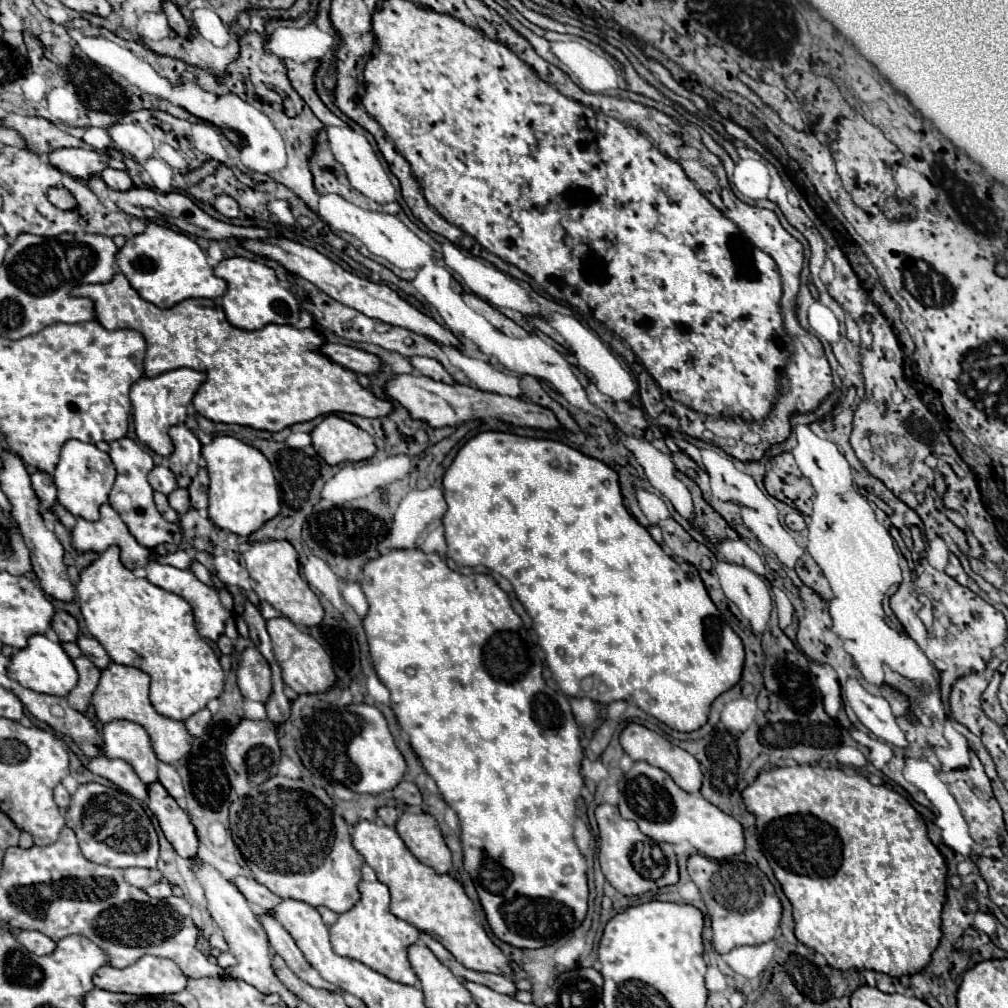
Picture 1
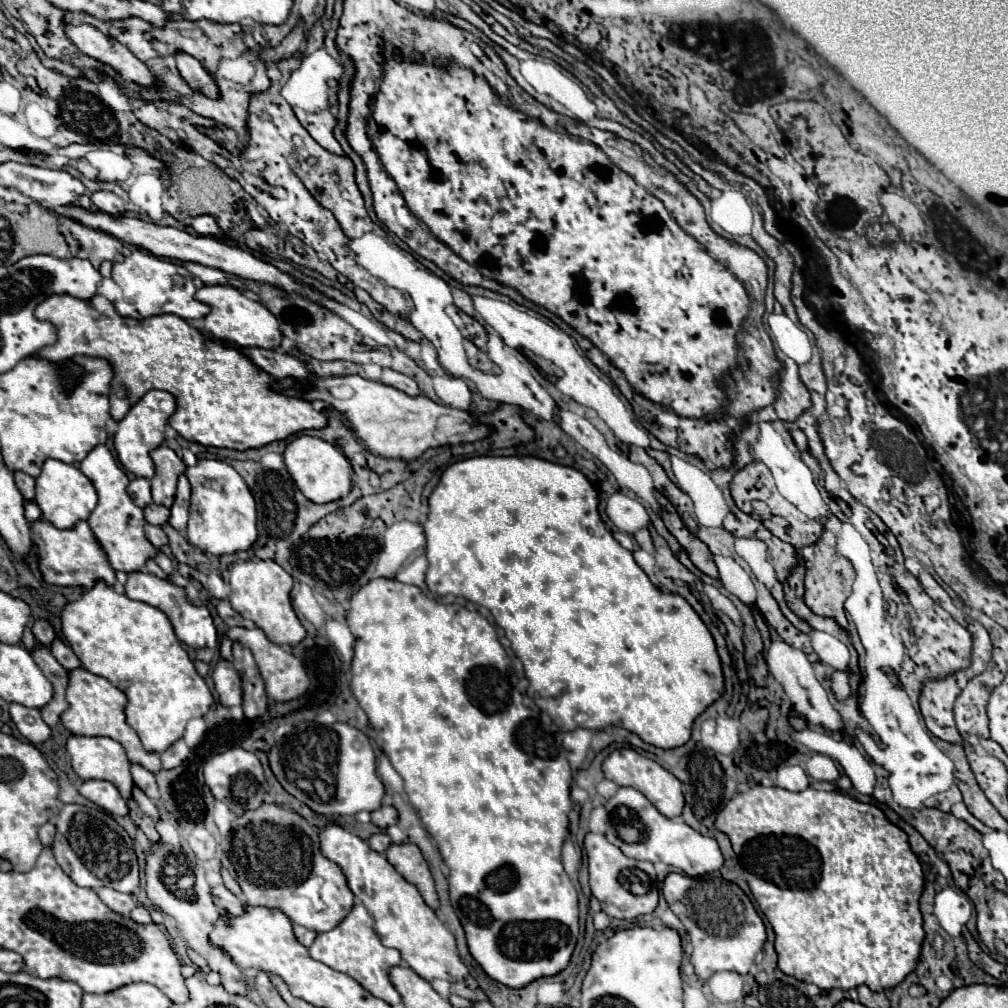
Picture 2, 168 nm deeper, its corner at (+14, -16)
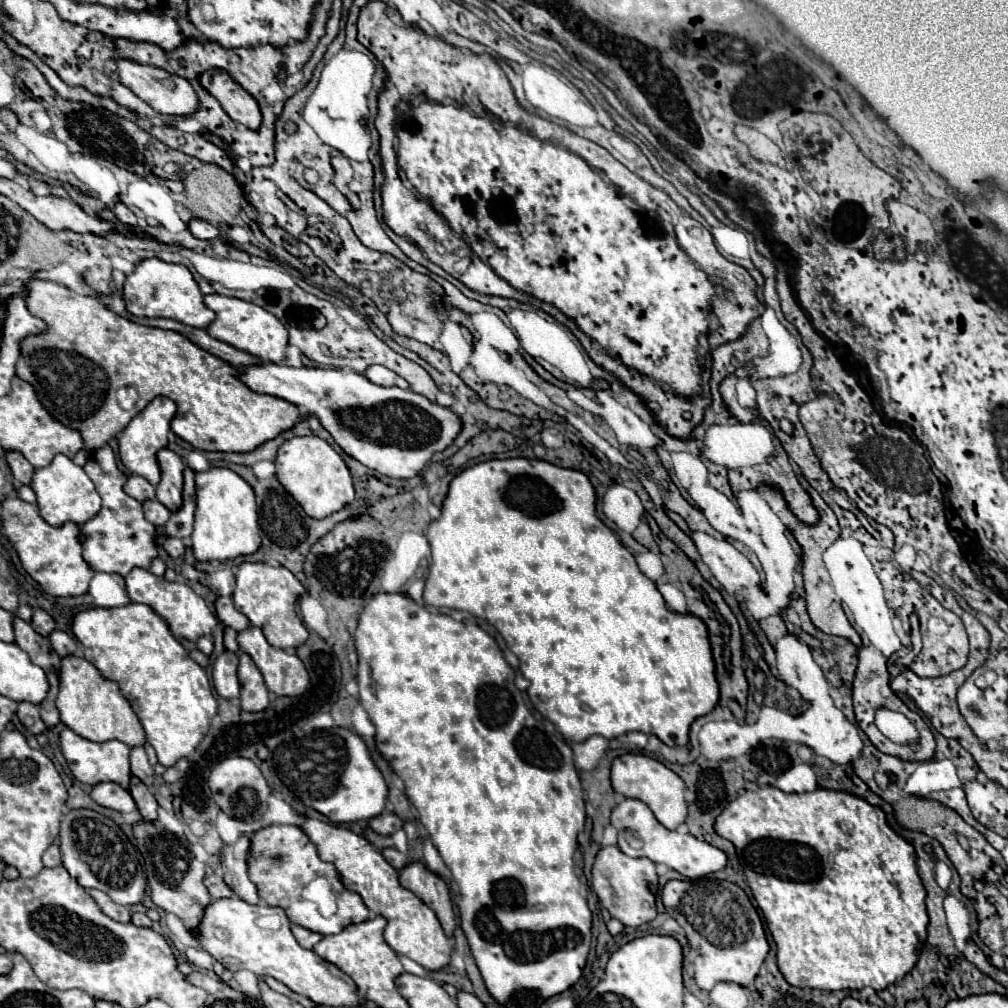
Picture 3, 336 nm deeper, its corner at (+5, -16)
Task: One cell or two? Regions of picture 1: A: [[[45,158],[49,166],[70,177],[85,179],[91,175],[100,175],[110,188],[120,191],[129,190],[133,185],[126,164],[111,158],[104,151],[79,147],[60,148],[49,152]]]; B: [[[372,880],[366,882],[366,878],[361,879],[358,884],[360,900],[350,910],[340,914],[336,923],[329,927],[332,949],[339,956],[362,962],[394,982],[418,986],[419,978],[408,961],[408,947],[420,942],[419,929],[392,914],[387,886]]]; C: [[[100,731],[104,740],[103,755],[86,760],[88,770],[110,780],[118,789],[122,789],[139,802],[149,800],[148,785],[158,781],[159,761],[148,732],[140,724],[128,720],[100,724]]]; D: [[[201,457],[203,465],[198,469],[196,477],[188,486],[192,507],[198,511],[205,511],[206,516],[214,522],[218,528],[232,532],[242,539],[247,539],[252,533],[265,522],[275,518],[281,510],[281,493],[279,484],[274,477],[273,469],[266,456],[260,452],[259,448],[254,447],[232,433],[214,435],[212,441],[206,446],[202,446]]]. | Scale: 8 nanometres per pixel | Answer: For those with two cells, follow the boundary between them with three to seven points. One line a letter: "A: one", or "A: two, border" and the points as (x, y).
A: two, border (126, 171), (108, 166), (100, 174)
B: one
C: two, border (103, 755), (123, 759), (147, 785)
D: two, border (203, 464), (208, 476), (208, 500), (205, 511)

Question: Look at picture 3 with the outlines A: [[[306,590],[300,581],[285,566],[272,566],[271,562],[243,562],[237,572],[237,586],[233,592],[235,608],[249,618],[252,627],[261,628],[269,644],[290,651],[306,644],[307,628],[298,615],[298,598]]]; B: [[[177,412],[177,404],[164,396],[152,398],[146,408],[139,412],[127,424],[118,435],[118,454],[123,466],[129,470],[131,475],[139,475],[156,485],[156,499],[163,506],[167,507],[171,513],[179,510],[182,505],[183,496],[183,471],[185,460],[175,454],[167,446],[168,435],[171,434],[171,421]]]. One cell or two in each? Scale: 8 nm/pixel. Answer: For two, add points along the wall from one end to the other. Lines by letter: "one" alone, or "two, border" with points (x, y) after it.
A: one
B: two, border (166, 447), (163, 447), (156, 454), (160, 470), (159, 480), (156, 485)

